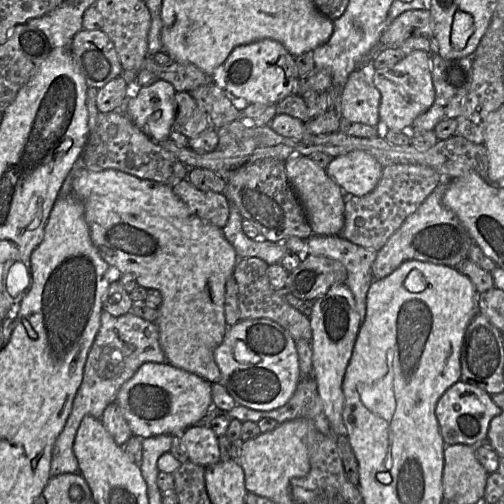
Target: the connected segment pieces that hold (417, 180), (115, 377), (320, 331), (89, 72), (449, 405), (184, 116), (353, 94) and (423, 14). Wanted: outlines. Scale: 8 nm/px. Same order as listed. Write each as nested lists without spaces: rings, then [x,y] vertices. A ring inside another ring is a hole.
[[[398,164],[384,167],[376,188],[364,196],[353,196],[345,202],[345,223],[340,236],[364,248],[378,252],[441,182],[433,169],[420,165]]]
[[[103,310],[100,329],[88,353],[83,379],[73,400],[71,413],[53,446],[50,478],[63,473],[79,472],[73,445],[82,419],[87,415],[101,419],[105,408],[116,402],[121,386],[137,372],[142,364],[146,362],[165,363],[166,361],[165,353],[160,345],[156,322],[145,320],[132,312],[113,316]]]
[[[346,284],[332,286],[328,292],[316,299],[309,316],[312,339],[313,378],[317,382],[322,399],[323,412],[335,436],[347,436],[343,420],[343,379],[351,359],[353,347],[361,325],[354,296]]]
[[[101,29],[75,34],[71,53],[88,88],[100,89],[123,72],[114,44]]]
[[[459,380],[449,387],[436,404],[435,415],[446,445],[465,444],[476,447],[487,442],[490,421],[501,413],[491,395],[483,389]]]
[[[177,92],[174,101],[174,131],[191,139],[211,128],[207,113],[198,106],[190,92]]]
[[[368,63],[354,70],[342,90],[342,118],[369,126],[380,123],[379,107],[381,94],[373,82],[375,68]]]
[[[428,9],[409,10],[399,15],[390,23],[381,35],[379,47],[398,48],[410,37],[432,39],[433,21]]]

